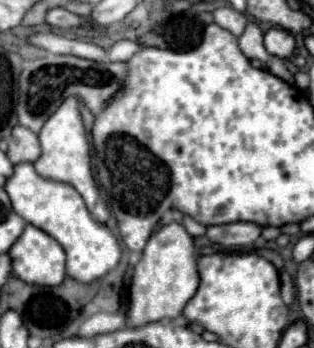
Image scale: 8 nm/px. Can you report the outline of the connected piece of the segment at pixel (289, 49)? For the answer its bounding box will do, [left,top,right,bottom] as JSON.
[265,28,295,58]

